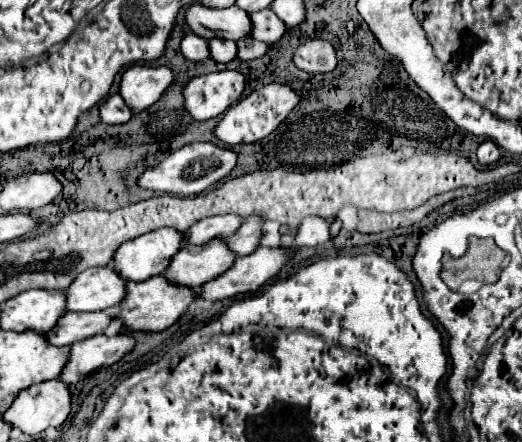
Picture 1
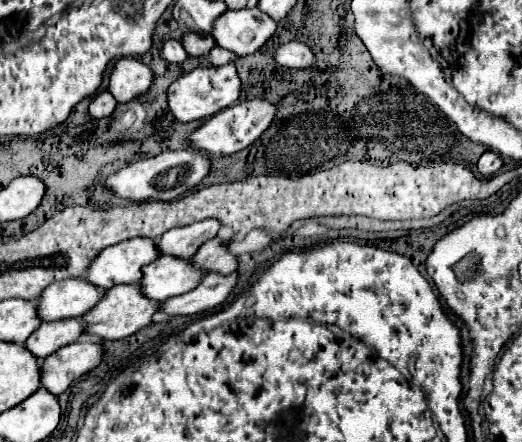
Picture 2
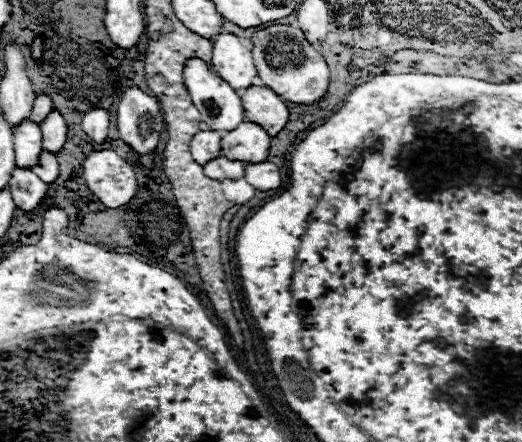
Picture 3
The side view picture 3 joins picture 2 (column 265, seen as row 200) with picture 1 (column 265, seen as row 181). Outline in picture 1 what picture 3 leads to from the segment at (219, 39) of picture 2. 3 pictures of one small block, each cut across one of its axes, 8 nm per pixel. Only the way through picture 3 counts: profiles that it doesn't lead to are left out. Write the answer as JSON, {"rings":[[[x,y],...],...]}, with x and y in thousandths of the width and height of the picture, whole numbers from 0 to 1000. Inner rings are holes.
{"rings":[[[521,23],[487,27],[479,32],[479,41],[483,41],[483,86],[490,90],[506,90],[521,100],[533,95],[548,72],[548,54]]]}

